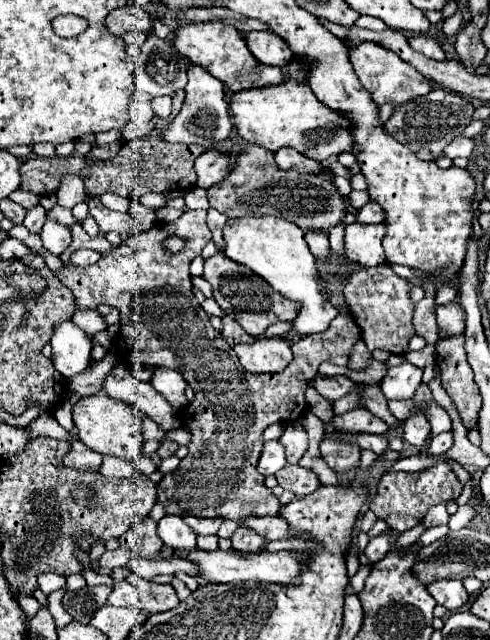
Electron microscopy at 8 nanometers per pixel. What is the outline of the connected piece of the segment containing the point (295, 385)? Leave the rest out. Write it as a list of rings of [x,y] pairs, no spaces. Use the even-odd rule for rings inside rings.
[[[189,210],[181,216],[181,226],[177,230],[155,224],[147,232],[137,232],[119,248],[113,248],[109,256],[103,256],[93,266],[65,266],[57,276],[59,280],[73,292],[75,304],[81,308],[97,308],[99,304],[115,306],[121,314],[121,336],[117,336],[117,348],[123,358],[129,358],[137,364],[145,366],[167,366],[179,370],[187,384],[195,392],[195,400],[183,408],[181,428],[189,430],[189,454],[181,460],[179,468],[171,474],[163,476],[157,484],[157,502],[161,502],[167,514],[177,516],[197,516],[197,518],[229,518],[235,522],[245,522],[251,516],[279,516],[281,502],[273,494],[271,488],[265,486],[265,476],[257,472],[259,454],[263,448],[263,430],[273,422],[291,422],[297,420],[303,410],[307,410],[305,388],[309,380],[317,374],[319,364],[331,362],[337,366],[347,366],[349,352],[357,340],[361,340],[361,332],[351,316],[337,316],[329,330],[321,334],[307,336],[305,340],[293,342],[293,360],[283,372],[275,374],[249,374],[241,368],[233,348],[227,340],[217,332],[207,312],[201,308],[197,298],[191,292],[191,260],[201,254],[203,246],[210,242],[211,232],[205,224],[205,210]],[[171,234],[179,234],[189,240],[187,248],[179,256],[169,256],[163,250],[163,240]]]

